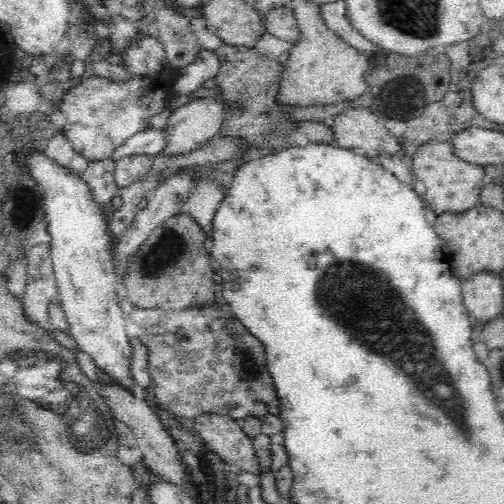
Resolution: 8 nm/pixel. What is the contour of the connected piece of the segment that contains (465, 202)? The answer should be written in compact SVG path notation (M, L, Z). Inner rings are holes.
M445 141L437 143L423 144L413 156L413 174L424 184L425 204L430 206L438 215L444 214L460 214L462 211L467 211L474 205L478 204L481 190L483 189L482 177L484 176L483 166L473 165L462 159L452 150L452 143Z

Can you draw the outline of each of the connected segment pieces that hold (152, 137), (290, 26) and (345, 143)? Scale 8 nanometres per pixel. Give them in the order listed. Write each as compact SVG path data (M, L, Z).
M149 129L138 132L134 136L124 141L114 152L110 159L118 162L124 157L129 157L133 154L156 154L162 150L166 144L166 135L163 129Z
M289 5L270 8L263 16L263 23L266 33L295 45L300 36L300 29L292 10L293 8Z
M347 108L333 117L332 130L336 146L363 148L364 154L375 161L378 151L396 154L401 151L400 138L391 136L384 117L369 108Z

